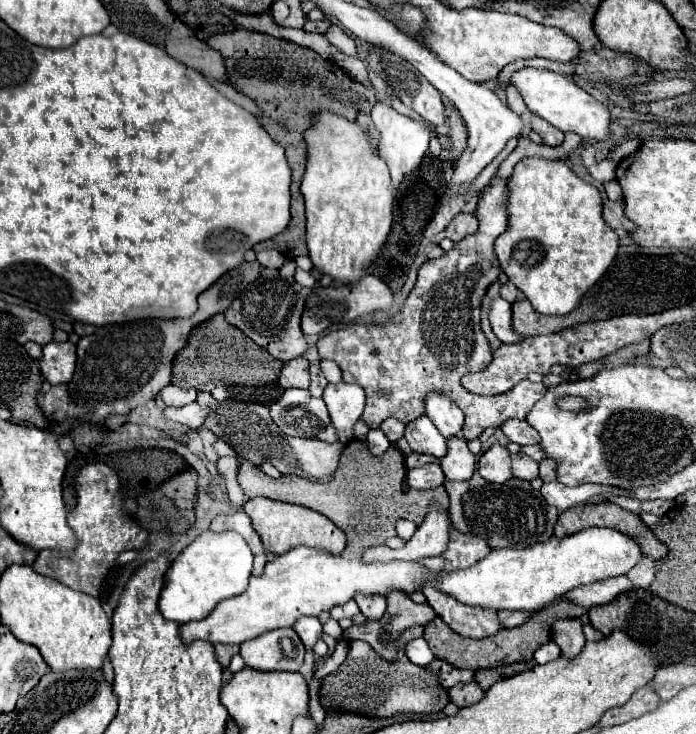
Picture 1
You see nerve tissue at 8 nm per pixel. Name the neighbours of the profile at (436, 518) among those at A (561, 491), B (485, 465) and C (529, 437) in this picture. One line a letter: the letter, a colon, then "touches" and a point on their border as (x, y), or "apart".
A: apart
B: apart
C: apart

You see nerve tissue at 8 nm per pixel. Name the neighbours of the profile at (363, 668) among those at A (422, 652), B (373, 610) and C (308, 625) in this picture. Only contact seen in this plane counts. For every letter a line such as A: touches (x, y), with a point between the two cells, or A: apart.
A: touches (409, 657)
B: apart
C: apart

